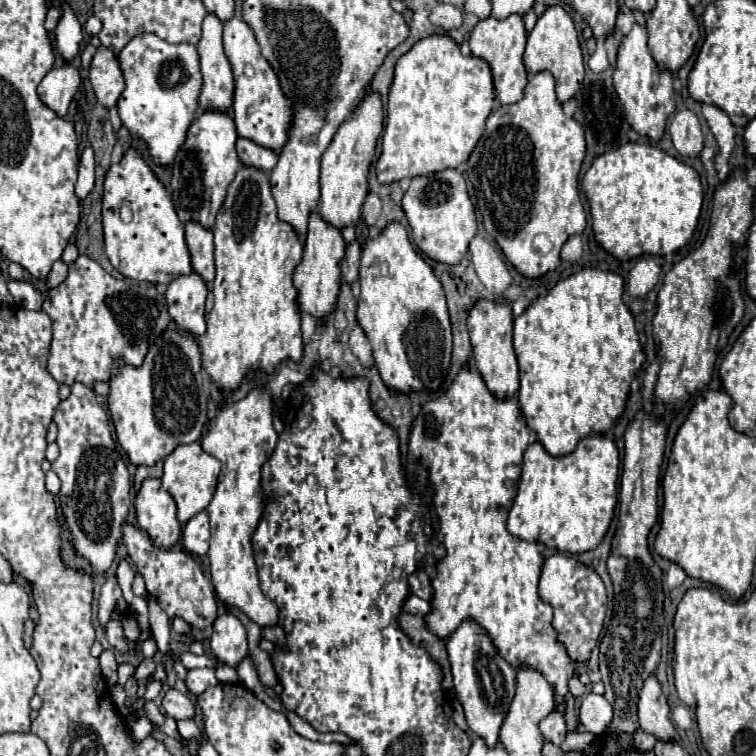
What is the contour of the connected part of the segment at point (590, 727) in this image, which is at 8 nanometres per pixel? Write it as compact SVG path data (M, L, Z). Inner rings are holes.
M590 692L578 708L578 722L584 726L586 732L592 732L596 736L604 734L606 726L612 722L610 702L604 696Z

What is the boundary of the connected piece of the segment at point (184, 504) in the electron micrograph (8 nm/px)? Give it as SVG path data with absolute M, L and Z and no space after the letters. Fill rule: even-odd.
M190 442L176 446L166 458L164 458L164 476L162 476L162 486L172 494L172 498L178 504L178 522L186 524L192 516L202 512L208 502L212 500L212 492L216 486L216 480L220 476L222 464L218 458L206 454L200 446L200 442Z

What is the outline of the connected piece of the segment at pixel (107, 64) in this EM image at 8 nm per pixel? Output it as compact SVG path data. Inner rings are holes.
M98 46L96 56L92 60L90 84L96 92L98 102L108 110L112 106L116 106L120 94L124 92L124 76L122 76L120 64L118 64L114 52L110 52L104 46Z

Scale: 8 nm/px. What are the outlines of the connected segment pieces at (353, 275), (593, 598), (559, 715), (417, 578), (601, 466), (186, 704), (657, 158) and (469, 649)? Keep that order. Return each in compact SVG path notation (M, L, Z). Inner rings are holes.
M352 242L346 246L346 256L342 260L342 278L350 286L358 280L358 268L360 268L360 246L358 242Z
M552 554L544 560L538 596L554 608L554 628L558 630L558 638L564 642L568 656L574 662L584 664L590 658L592 648L598 644L604 626L606 588L600 576L590 566L578 562L572 556Z
M556 706L554 712L550 712L540 722L540 732L546 738L546 742L552 742L560 746L566 738L566 722L564 722L564 706Z
M424 570L412 572L410 578L408 578L408 586L410 586L412 594L416 594L418 598L430 602L430 598L432 598L432 584L430 584L430 576Z
M588 436L572 454L560 458L550 456L540 442L530 444L524 454L518 494L508 512L508 532L520 540L540 542L558 552L578 554L594 550L608 532L614 516L618 474L620 454L608 436Z
M174 688L166 690L166 694L162 698L162 708L174 720L184 720L184 718L192 718L194 716L192 700L186 694L182 694L182 692L174 690Z
M624 144L618 150L598 156L584 174L582 190L588 198L596 242L620 262L642 254L666 256L686 246L696 230L702 206L702 186L696 170L650 144Z
M474 620L462 622L462 626L446 640L446 650L452 668L454 690L458 700L462 702L468 728L490 748L494 748L494 744L498 742L502 718L506 718L510 698L514 698L516 670L498 654L486 632Z

